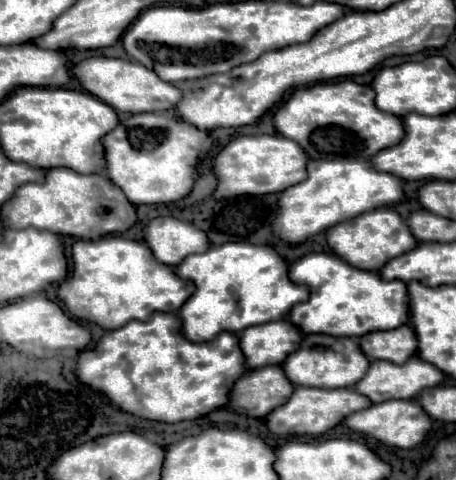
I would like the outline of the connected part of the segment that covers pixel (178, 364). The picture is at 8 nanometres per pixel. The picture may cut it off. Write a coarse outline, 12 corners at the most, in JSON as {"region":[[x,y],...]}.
{"region":[[179,314],[105,332],[77,376],[123,412],[205,416],[245,374],[239,336]]}

